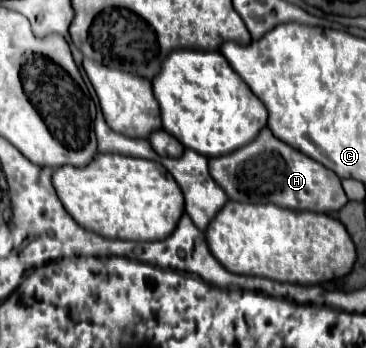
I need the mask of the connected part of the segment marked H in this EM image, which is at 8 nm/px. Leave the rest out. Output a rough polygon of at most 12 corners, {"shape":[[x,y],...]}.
{"shape":[[263,128],[209,158],[229,200],[321,214],[347,204],[335,172]]}

